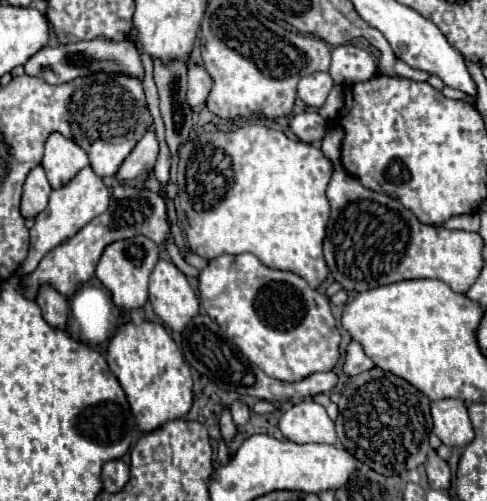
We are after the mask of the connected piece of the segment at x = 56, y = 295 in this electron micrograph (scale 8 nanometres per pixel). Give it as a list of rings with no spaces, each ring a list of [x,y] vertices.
[[[45,283],[37,289],[37,305],[43,311],[43,319],[53,327],[65,327],[67,321],[67,297],[61,295],[53,285]]]

